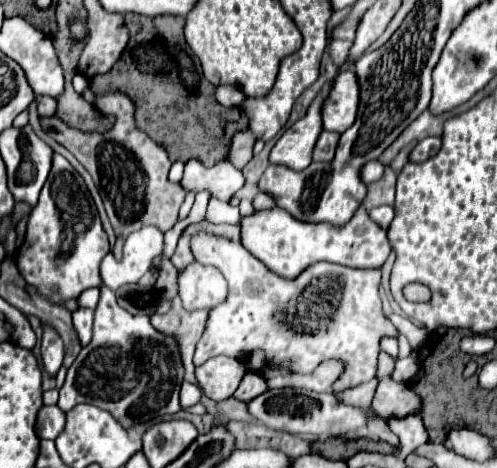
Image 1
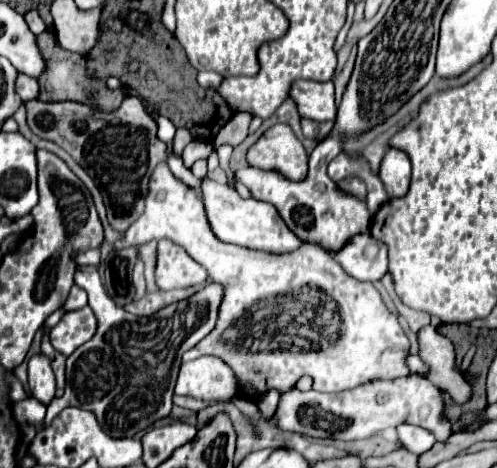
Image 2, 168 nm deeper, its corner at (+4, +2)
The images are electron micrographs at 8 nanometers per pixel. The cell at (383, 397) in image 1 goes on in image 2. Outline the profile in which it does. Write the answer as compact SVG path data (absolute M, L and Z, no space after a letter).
M408 375L394 381L370 381L354 389L340 391L336 395L318 391L302 393L298 389L292 389L280 397L278 411L270 423L284 431L294 431L322 439L330 437L340 441L368 439L382 429L398 427L402 423L428 429L430 433L434 433L436 441L446 441L452 435L450 423L444 415L442 391L420 375Z

